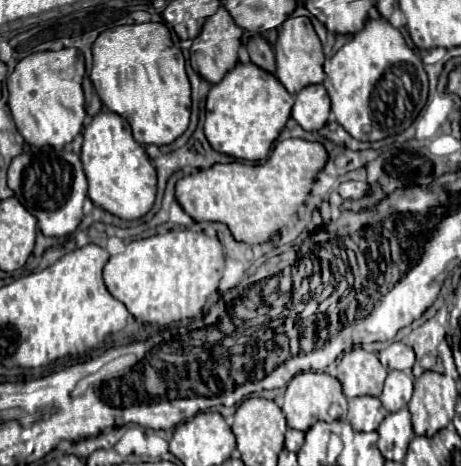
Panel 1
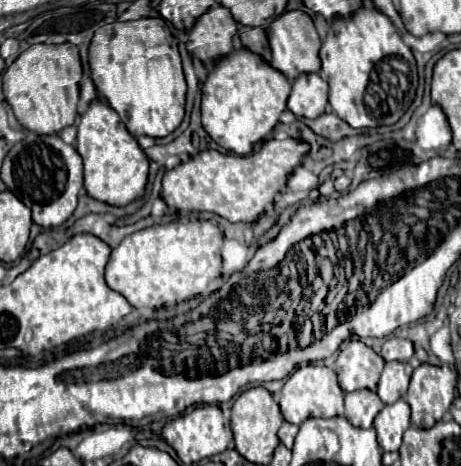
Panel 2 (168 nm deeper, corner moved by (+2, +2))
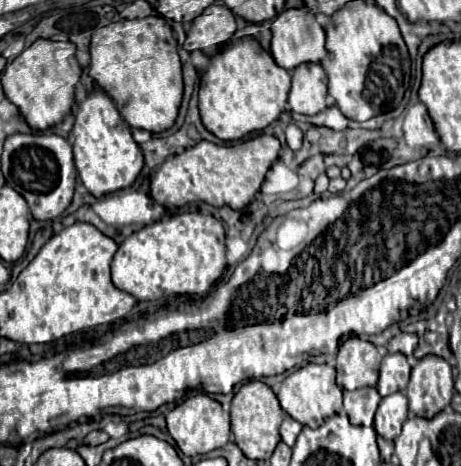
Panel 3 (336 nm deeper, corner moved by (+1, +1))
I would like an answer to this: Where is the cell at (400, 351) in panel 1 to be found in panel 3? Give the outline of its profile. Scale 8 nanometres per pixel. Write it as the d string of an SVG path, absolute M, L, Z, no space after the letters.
M397 334L395 338L391 338L391 342L387 344L387 352L389 354L395 354L395 352L401 352L405 356L411 356L413 350L417 348L417 336L415 334Z

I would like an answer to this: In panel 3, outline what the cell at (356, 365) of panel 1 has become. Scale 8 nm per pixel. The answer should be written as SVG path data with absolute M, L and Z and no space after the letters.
M357 336L347 338L337 354L337 384L343 390L377 386L381 356L371 342Z

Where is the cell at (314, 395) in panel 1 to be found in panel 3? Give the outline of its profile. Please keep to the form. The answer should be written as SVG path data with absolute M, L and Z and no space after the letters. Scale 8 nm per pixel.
M309 362L303 368L299 368L293 374L289 374L283 380L277 398L279 398L281 408L293 420L297 420L297 422L301 422L301 424L305 424L309 428L317 428L327 418L331 418L333 414L343 412L343 390L335 382L335 368L331 368L327 364L313 364L313 362Z

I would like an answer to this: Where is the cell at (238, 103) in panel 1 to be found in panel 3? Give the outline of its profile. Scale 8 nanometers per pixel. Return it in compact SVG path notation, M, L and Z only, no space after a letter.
M241 38L235 40L231 46L223 48L219 54L211 58L209 68L201 76L201 86L199 86L199 112L205 128L213 132L219 140L223 142L239 142L245 136L253 132L261 132L267 128L271 122L279 118L279 114L285 110L287 104L287 94L291 88L291 76L285 68L277 66L273 62L273 56L261 48L261 44L253 38Z

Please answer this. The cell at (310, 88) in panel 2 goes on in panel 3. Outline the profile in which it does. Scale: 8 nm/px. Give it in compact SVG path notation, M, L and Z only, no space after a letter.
M301 64L293 70L289 108L309 116L327 108L327 78L319 64Z

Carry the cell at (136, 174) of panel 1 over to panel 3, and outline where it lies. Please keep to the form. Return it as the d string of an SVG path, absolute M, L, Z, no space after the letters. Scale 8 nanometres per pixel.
M101 90L91 92L87 100L77 106L73 124L73 158L83 186L95 198L129 188L143 170L143 154L131 136L131 126L119 116L113 100Z

